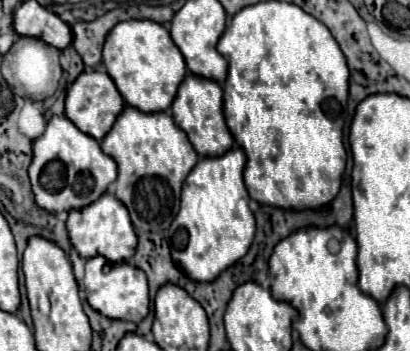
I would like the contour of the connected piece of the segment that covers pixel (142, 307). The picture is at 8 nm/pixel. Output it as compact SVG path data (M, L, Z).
M103 255L91 257L85 263L83 285L87 303L109 319L125 319L139 323L149 313L149 287L145 273L139 267L133 267L129 261L111 263L109 269L105 269L105 265L109 265L109 261Z

